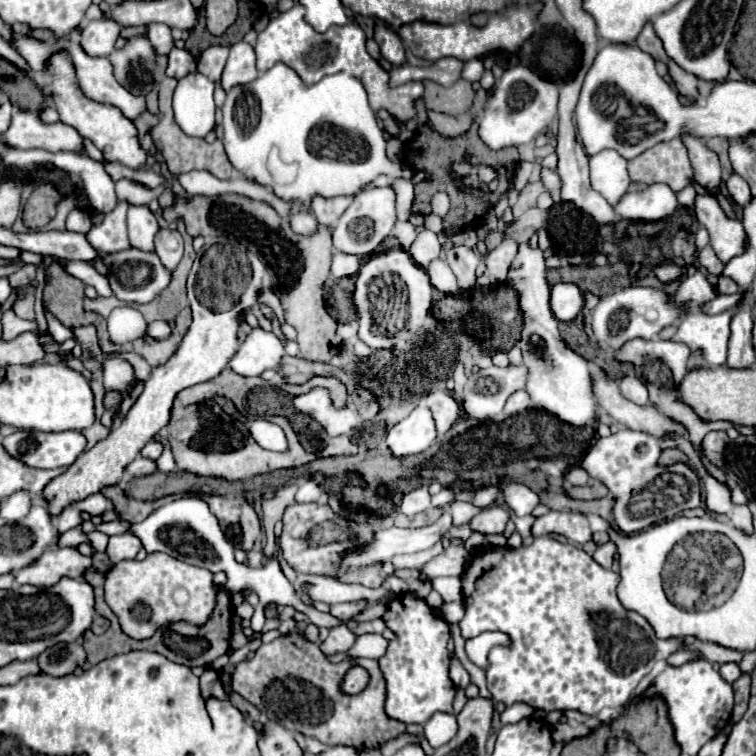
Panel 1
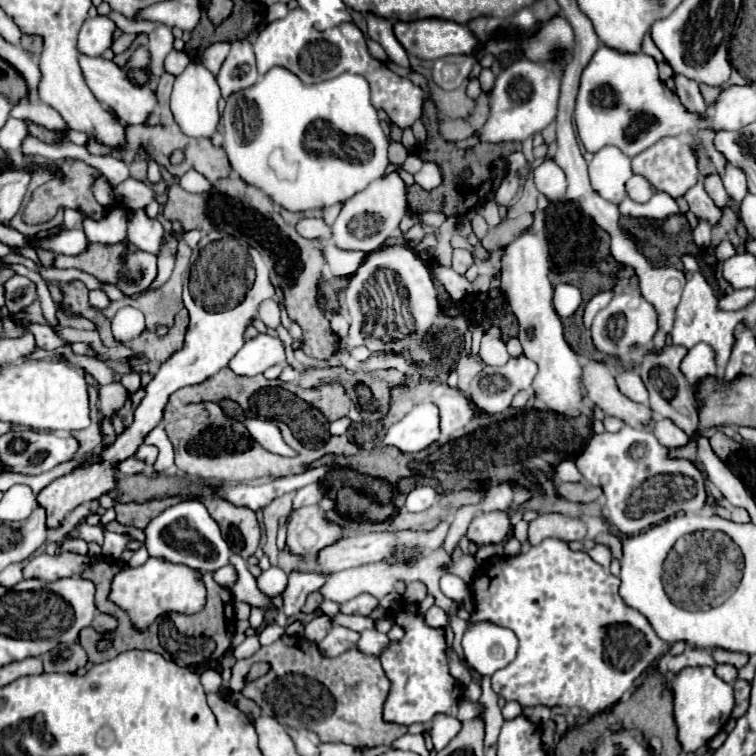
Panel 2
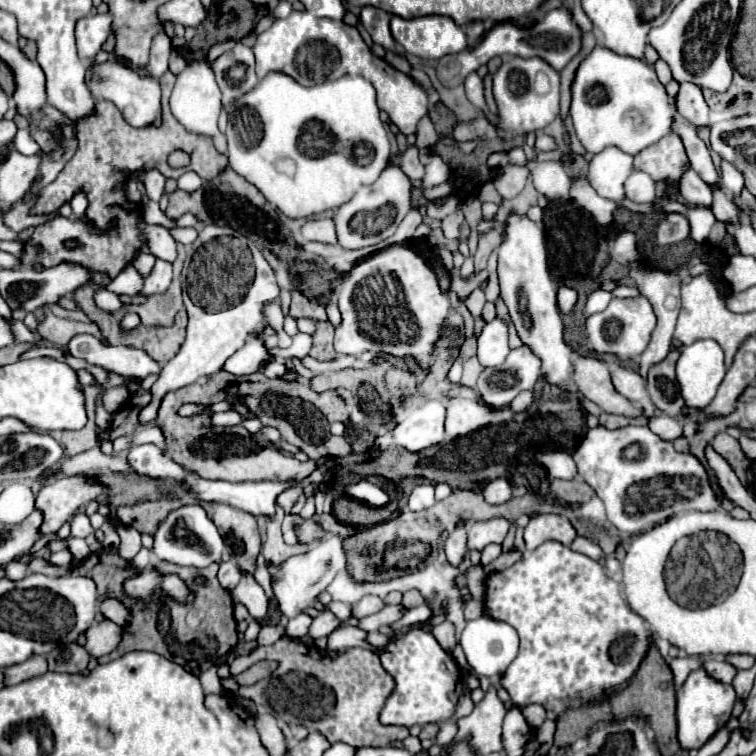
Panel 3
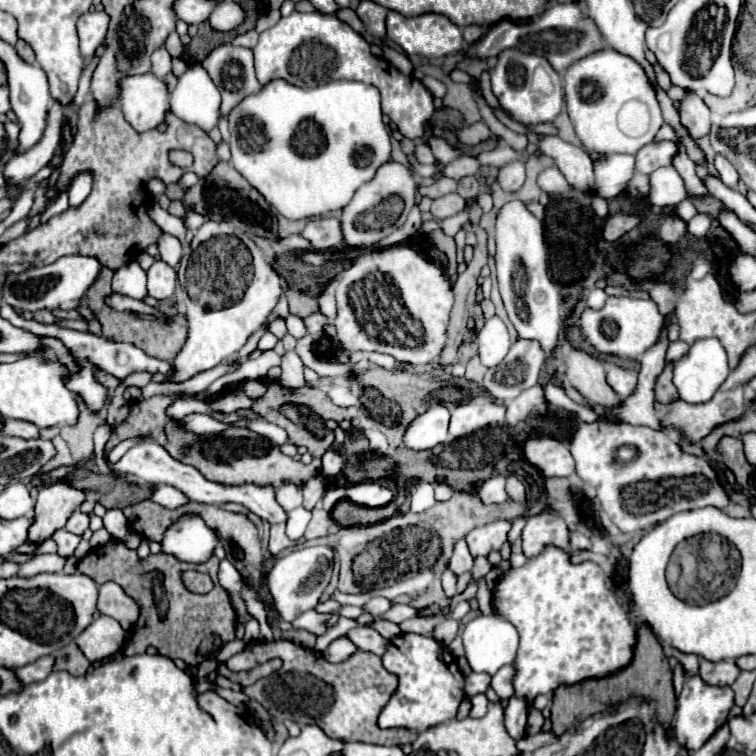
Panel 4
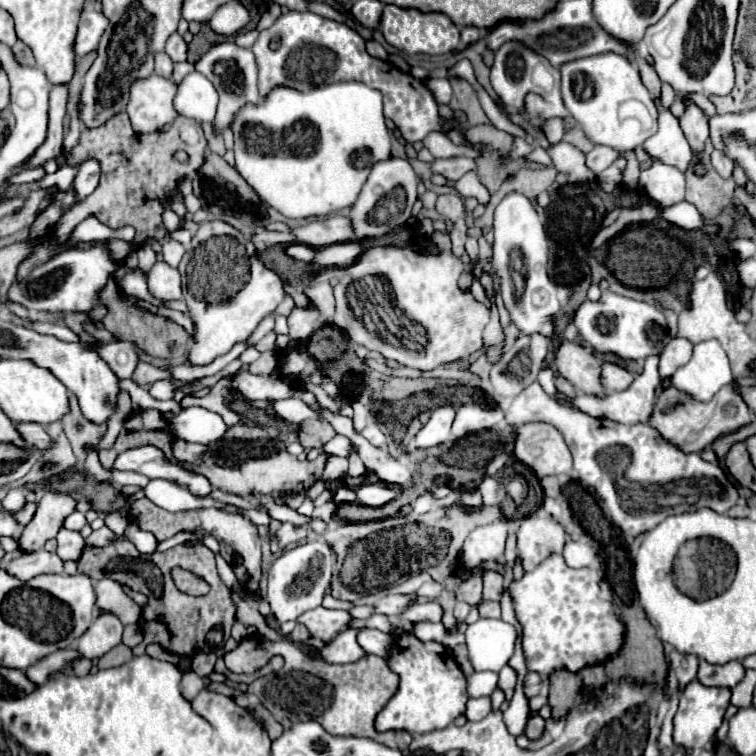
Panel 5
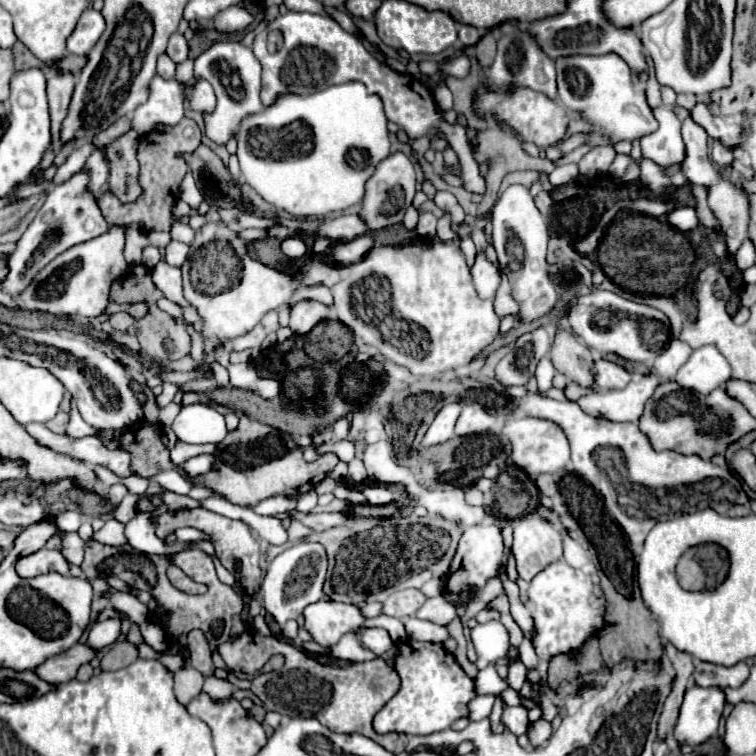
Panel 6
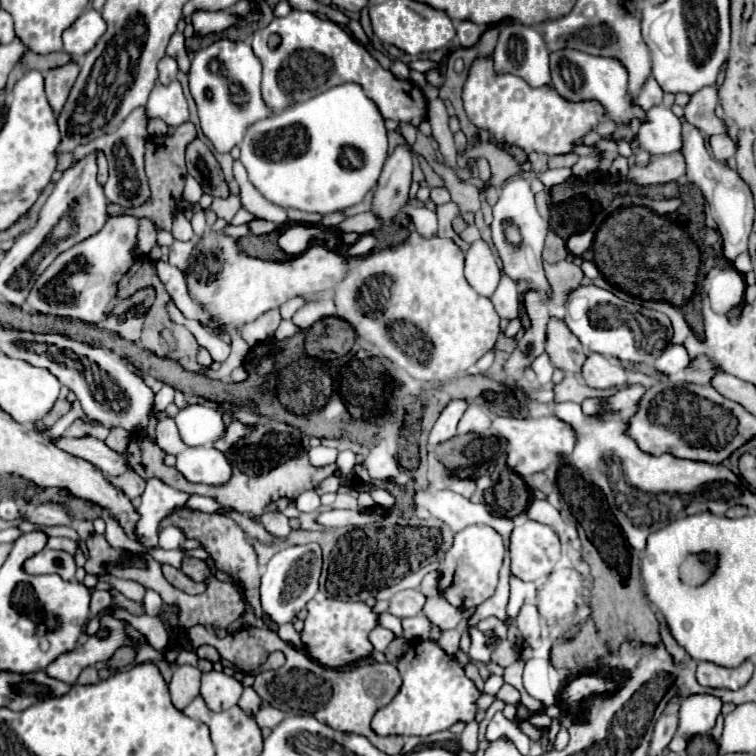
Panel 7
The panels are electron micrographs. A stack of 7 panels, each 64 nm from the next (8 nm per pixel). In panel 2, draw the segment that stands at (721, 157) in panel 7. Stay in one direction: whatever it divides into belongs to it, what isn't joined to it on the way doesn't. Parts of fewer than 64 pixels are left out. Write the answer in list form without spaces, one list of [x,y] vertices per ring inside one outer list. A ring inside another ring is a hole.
[[[732,164],[726,166],[726,174],[724,174],[722,182],[724,182],[726,192],[728,192],[728,194],[732,196],[732,200],[736,200],[736,202],[742,202],[742,198],[748,194],[744,172],[738,170],[738,168],[732,166]]]

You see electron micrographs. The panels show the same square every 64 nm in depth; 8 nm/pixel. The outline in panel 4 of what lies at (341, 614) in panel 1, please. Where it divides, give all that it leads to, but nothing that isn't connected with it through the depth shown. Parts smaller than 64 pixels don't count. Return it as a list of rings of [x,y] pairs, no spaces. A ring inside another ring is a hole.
[[[370,598],[366,604],[364,604],[364,612],[372,614],[372,616],[378,616],[378,614],[384,614],[388,608],[390,608],[390,600],[386,598]]]

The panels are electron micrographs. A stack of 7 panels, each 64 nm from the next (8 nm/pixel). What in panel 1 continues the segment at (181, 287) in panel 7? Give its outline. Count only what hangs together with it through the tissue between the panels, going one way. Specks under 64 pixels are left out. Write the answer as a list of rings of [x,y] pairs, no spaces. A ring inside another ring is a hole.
[[[160,228],[154,238],[154,252],[158,254],[158,258],[162,260],[162,264],[166,268],[174,270],[184,254],[184,240],[182,240],[180,232]]]

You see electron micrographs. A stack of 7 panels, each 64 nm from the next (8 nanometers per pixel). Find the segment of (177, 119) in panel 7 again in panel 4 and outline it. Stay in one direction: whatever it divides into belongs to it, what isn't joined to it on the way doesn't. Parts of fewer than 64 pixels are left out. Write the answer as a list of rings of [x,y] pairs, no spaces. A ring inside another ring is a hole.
[[[150,72],[124,76],[118,80],[118,88],[118,104],[124,112],[124,118],[134,130],[146,132],[164,122],[166,110],[170,110],[170,94],[160,78],[152,76]]]

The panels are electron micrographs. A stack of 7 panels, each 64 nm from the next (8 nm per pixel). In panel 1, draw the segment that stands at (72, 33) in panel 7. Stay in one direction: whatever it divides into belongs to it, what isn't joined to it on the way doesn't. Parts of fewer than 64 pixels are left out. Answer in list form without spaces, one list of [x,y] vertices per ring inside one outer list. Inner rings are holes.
[[[100,18],[92,20],[82,28],[80,44],[90,56],[108,56],[114,50],[114,44],[120,36],[120,24]]]

